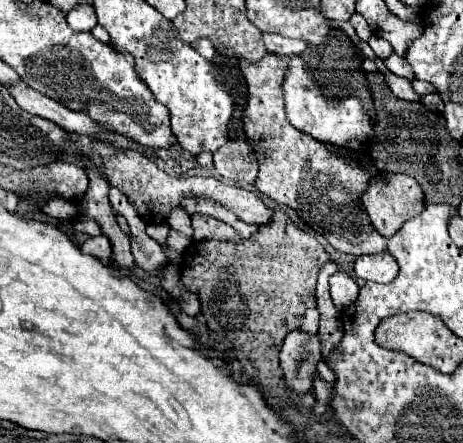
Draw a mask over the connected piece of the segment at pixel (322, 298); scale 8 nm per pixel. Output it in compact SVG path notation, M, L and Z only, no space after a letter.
M329 260L321 266L319 270L319 278L317 278L317 288L315 288L315 298L317 298L317 310L321 314L321 322L319 322L319 340L321 340L321 354L326 363L335 350L335 346L339 344L343 330L341 330L341 322L337 316L337 308L331 300L329 294L329 278L333 274L341 272L341 264L335 260Z

